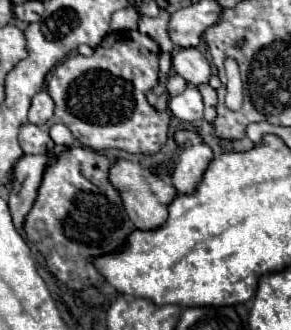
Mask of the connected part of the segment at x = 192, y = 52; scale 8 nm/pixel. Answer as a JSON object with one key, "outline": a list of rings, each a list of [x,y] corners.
{"outline":[[[181,48],[173,52],[173,68],[179,76],[187,78],[187,82],[193,86],[207,82],[211,76],[209,62],[197,48]]]}

